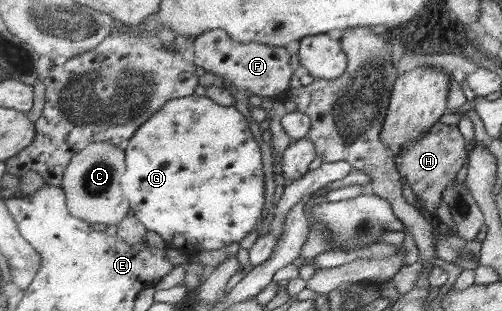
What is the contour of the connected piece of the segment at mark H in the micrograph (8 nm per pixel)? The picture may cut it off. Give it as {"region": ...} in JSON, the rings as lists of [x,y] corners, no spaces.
{"region":[[[441,122],[435,125],[435,128],[431,131],[427,131],[427,135],[423,139],[415,139],[406,145],[406,148],[402,149],[396,156],[396,164],[398,165],[401,176],[407,180],[410,188],[415,192],[418,200],[420,200],[421,206],[425,210],[436,214],[439,204],[444,201],[444,192],[453,184],[453,180],[456,180],[457,174],[461,172],[461,168],[465,166],[465,160],[469,160],[469,153],[467,157],[467,148],[465,148],[465,138],[463,134],[459,132],[457,125],[447,125]]]}

